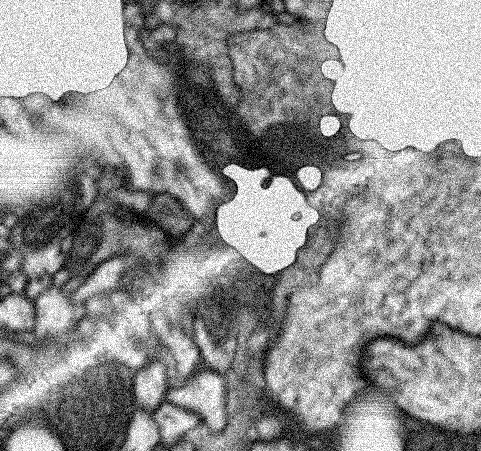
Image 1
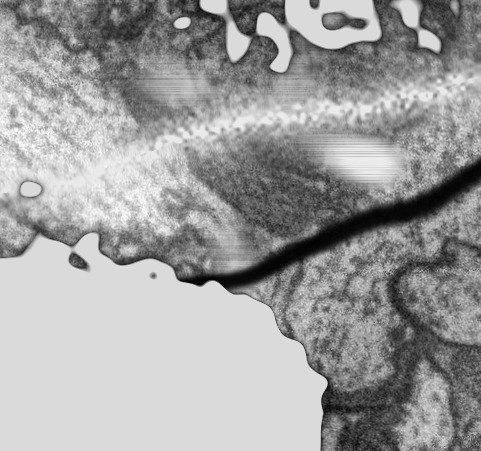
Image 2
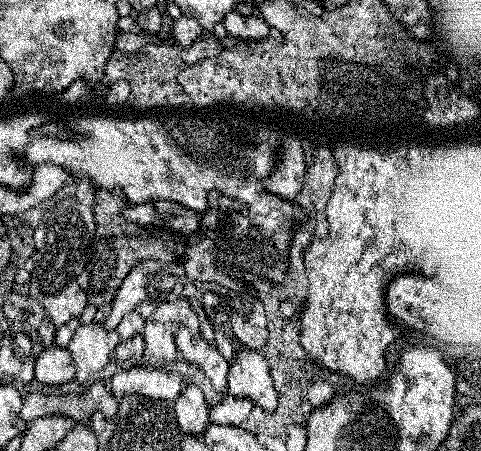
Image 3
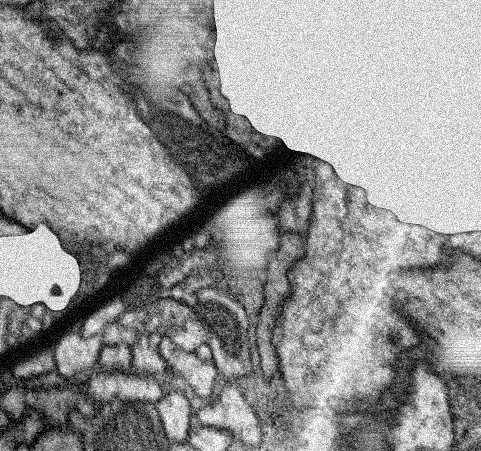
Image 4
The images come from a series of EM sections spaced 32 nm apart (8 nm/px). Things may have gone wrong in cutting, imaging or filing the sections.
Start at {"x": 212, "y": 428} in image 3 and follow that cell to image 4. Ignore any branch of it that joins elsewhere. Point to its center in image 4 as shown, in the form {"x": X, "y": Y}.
{"x": 212, "y": 445}

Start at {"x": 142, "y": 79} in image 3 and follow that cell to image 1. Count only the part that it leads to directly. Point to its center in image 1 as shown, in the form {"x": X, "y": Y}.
{"x": 204, "y": 28}

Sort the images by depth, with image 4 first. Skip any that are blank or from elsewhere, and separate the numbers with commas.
4, 2, 1, 3

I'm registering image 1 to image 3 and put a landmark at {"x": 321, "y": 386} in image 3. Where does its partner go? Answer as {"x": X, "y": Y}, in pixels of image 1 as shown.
{"x": 272, "y": 420}

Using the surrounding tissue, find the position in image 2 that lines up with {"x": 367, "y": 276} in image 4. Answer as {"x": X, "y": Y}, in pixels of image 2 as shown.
{"x": 374, "y": 251}

